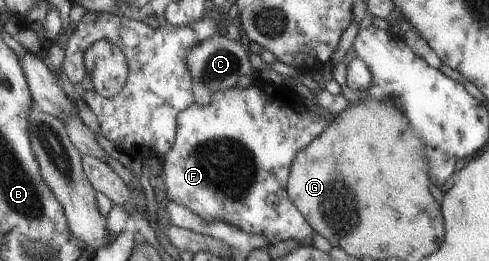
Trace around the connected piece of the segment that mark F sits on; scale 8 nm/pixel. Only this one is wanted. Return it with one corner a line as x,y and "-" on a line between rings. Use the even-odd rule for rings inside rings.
261,80
248,88
234,86
228,90
214,90
208,106
192,102
177,115
173,146
163,155
159,166
166,199
186,207
204,221
224,222
246,234
262,234
270,245
280,238
302,240
312,234
313,227
289,199
286,183
296,154
309,145
328,122
328,117
310,106
296,112
286,98
274,95

